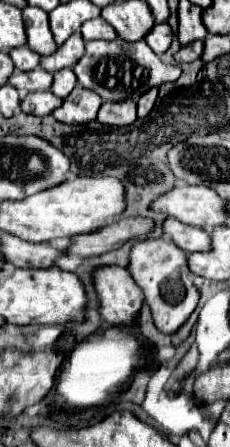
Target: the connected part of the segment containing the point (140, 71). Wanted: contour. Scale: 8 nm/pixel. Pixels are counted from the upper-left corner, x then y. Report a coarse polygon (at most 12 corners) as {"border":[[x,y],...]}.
{"border":[[144,40],[86,42],[72,66],[102,100],[138,100],[174,82]]}

